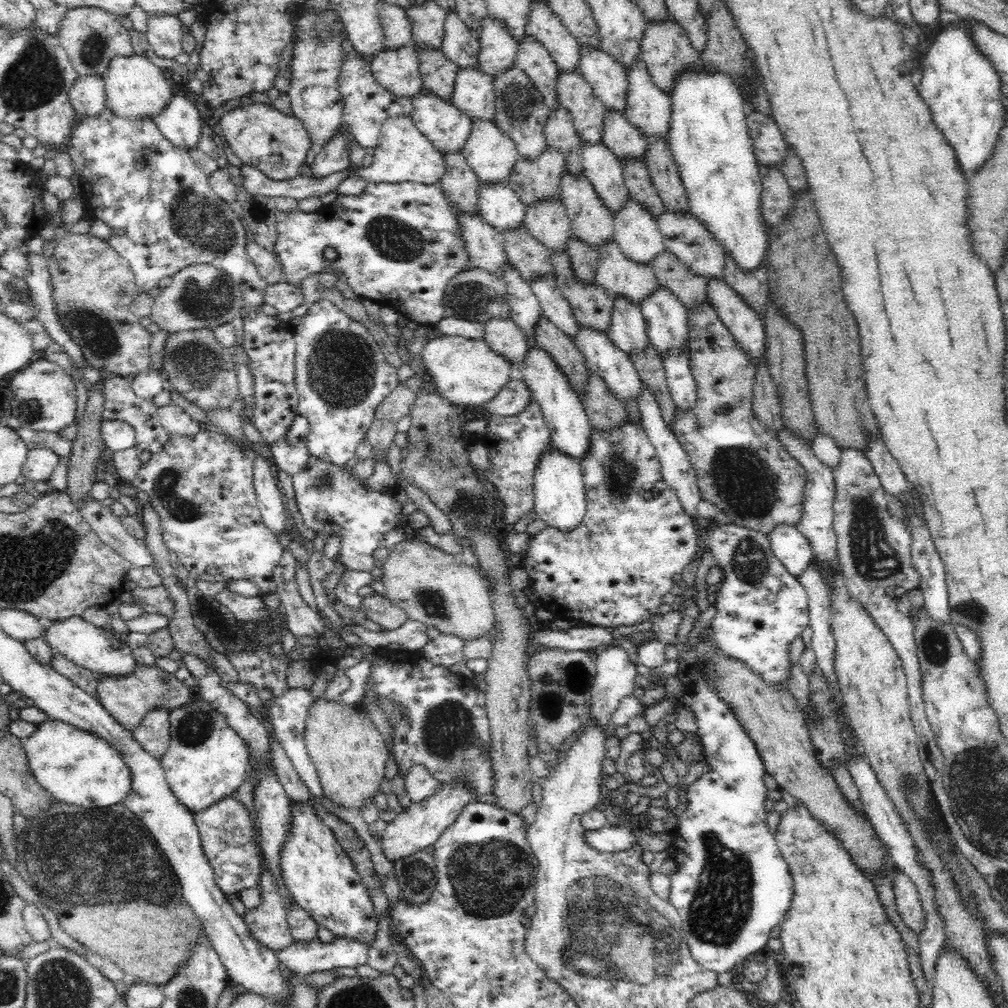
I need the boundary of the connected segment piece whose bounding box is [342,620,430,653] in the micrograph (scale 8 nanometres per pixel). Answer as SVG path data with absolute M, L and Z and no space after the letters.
M408 620L401 628L388 629L386 632L375 632L367 630L362 626L342 625L342 630L354 633L362 639L364 645L381 651L398 648L403 653L415 652L422 649L429 642L426 633L428 626L418 620Z

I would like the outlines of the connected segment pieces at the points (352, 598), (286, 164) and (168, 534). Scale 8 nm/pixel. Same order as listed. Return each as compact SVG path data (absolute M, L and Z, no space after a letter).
M347 569L341 574L340 582L333 588L337 602L349 606L352 611L362 611L362 597L358 595L358 590L362 586L368 586L374 582L374 576L369 572Z
M271 101L242 104L226 112L220 118L219 124L226 144L242 163L260 170L274 181L294 179L300 172L300 167L306 163L309 149L313 148L303 122L292 112L285 114L278 111Z
M200 429L199 433L188 436L170 437L157 453L152 453L150 460L144 463L134 480L131 480L132 486L137 488L138 491L143 490L148 493L154 509L160 515L160 528L162 537L164 537L164 544L168 547L169 551L177 554L178 560L184 565L184 568L191 574L195 580L206 580L206 582L226 582L234 580L249 580L253 582L257 588L261 589L261 596L271 592L277 591L277 584L273 579L273 568L278 564L281 554L286 550L286 545L279 541L279 537L272 534L265 527L263 523L259 506L257 505L257 496L254 488L254 465L251 454L246 454L246 450L242 448L240 443L234 439L218 433L218 431Z

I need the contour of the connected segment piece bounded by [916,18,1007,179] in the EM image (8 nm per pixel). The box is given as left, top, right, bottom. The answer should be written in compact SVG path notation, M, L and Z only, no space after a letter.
M961 21L941 28L928 51L918 57L916 87L932 113L932 122L956 153L960 169L971 178L992 157L1007 107L1002 103L1001 78L978 52Z

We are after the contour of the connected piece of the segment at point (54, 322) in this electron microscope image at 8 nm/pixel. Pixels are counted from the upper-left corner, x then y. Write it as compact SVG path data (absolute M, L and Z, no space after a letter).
M28 252L27 257L30 262L30 274L24 276L24 281L31 292L33 305L37 310L35 319L46 328L50 338L64 348L64 352L70 356L70 360L78 372L82 372L84 353L66 332L55 311L56 303L52 296L54 289L52 289L50 271L48 271L48 258L32 252Z

